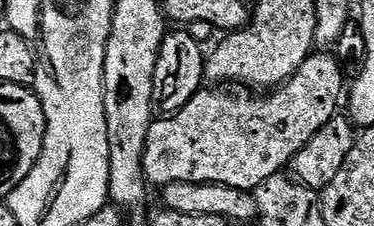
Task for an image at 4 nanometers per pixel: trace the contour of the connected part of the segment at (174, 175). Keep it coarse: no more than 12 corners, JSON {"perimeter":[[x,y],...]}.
{"perimeter":[[318,50],[265,94],[203,87],[151,123],[147,181],[245,192],[336,115]]}

